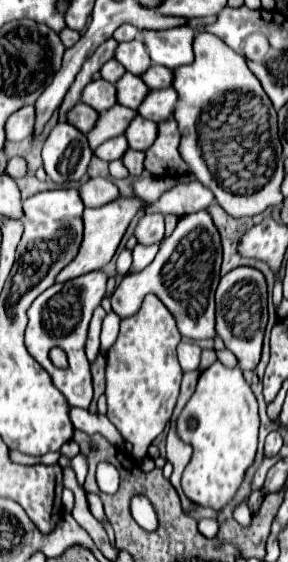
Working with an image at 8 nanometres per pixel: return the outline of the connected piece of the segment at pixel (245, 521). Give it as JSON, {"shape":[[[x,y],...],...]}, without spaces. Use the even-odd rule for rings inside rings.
{"shape":[[[247,501],[242,502],[238,505],[233,512],[234,519],[243,526],[249,526],[252,515],[249,509]]]}

